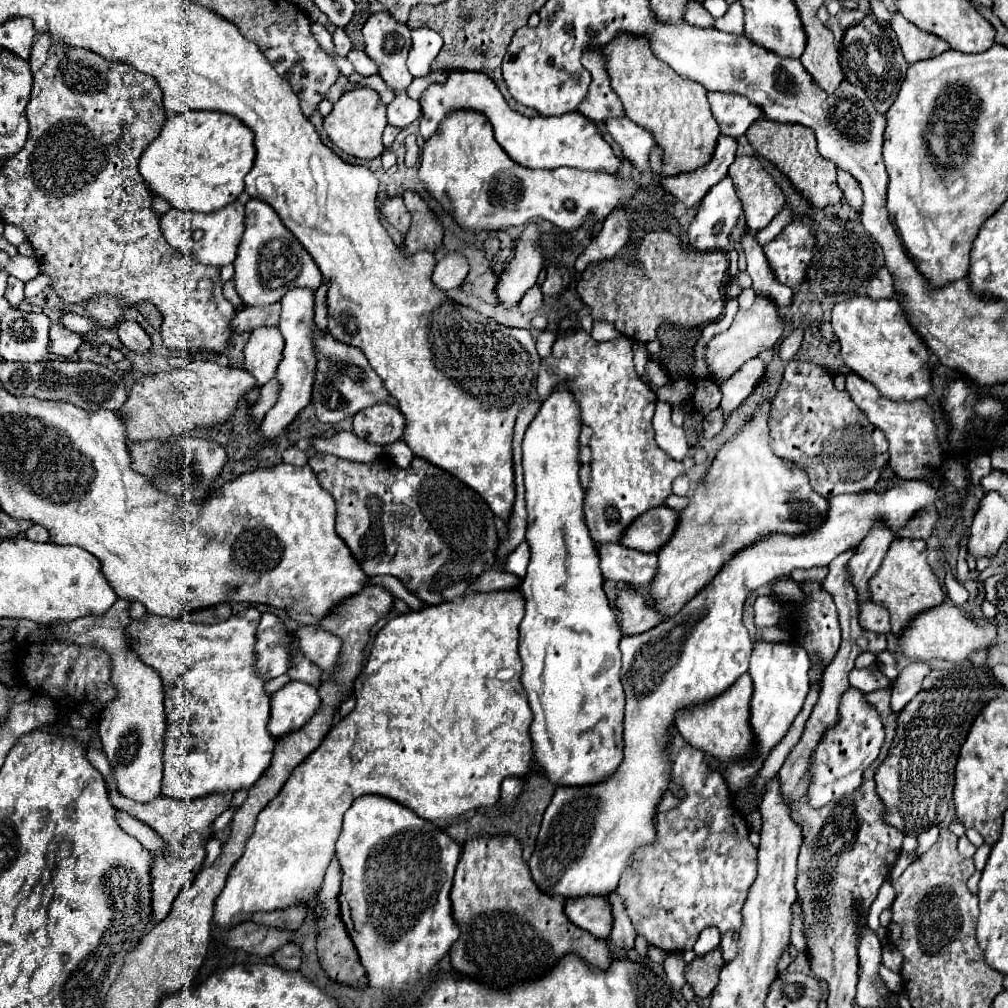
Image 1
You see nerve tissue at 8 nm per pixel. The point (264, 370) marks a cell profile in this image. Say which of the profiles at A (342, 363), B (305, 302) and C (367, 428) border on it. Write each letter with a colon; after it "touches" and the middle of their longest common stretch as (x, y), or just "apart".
A: apart
B: touches (282, 350)
C: apart

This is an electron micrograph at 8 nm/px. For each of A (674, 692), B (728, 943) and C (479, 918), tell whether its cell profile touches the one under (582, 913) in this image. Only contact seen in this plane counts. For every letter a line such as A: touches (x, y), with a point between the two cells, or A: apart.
A: touches (589, 897)
B: apart
C: touches (579, 926)

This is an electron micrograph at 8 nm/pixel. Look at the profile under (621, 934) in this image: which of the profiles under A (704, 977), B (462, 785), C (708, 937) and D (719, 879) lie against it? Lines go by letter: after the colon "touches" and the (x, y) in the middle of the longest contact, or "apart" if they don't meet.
A: apart
B: apart
C: apart
D: touches (626, 913)

